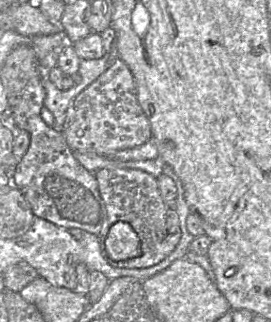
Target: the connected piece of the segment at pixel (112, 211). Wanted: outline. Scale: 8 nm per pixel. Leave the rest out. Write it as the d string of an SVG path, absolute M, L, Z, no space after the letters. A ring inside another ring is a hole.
M103 168L94 176L107 214L98 239L101 253L110 265L129 269L148 268L160 263L175 250L181 239L179 215L165 205L155 177L139 169L127 168ZM119 221L129 223L137 233L141 244L140 256L124 261L114 261L108 256L104 243L111 226Z

